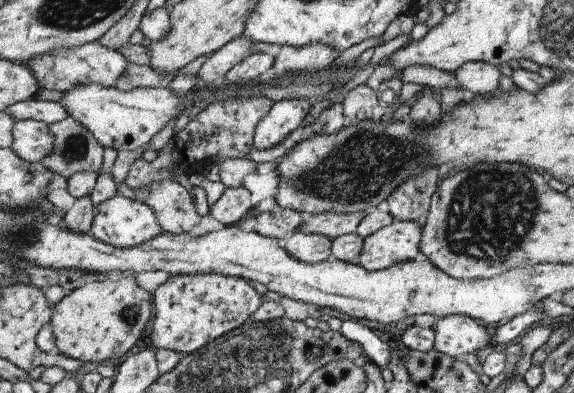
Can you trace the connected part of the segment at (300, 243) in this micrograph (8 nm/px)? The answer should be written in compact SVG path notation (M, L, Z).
M295 233L287 237L284 249L297 260L315 264L331 258L332 240L313 233Z

